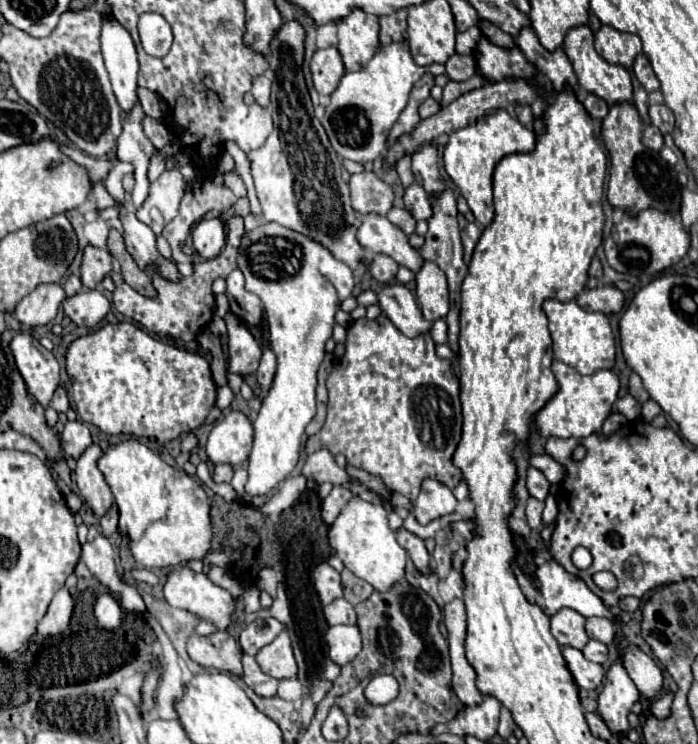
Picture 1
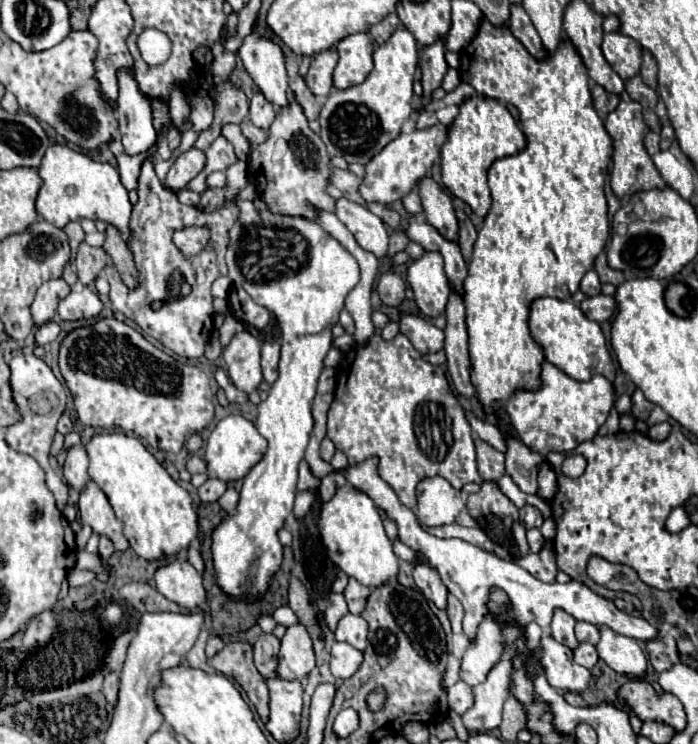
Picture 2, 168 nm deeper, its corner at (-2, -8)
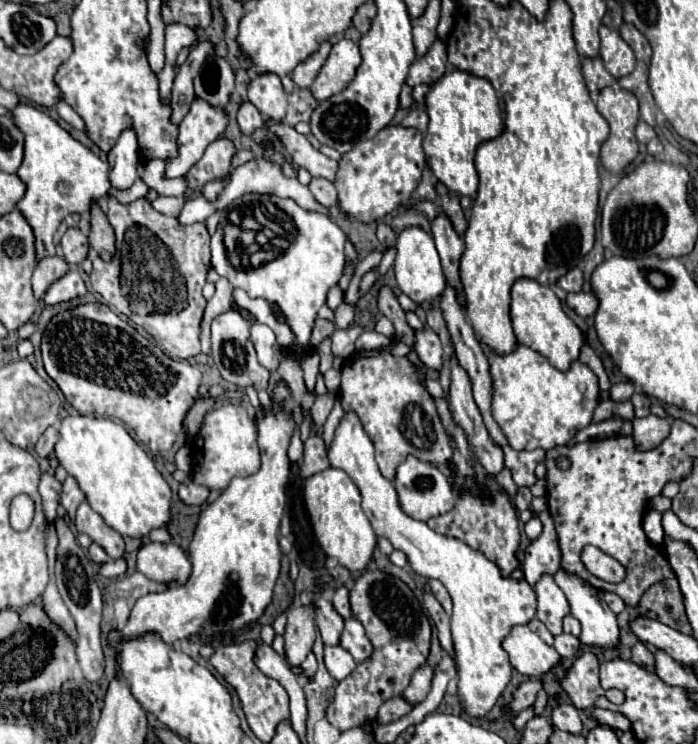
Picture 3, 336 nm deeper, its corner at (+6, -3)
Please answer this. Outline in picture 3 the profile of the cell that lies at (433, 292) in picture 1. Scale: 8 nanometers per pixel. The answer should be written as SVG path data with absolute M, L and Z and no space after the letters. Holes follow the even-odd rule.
M409 227L397 237L397 259L393 267L395 267L395 279L399 289L415 303L437 299L447 285L433 237L419 227Z

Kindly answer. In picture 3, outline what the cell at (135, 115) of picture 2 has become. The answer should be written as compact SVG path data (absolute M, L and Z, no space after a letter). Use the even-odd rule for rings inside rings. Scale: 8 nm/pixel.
M133 127L123 129L115 147L109 151L109 181L117 189L129 189L137 179L139 145Z

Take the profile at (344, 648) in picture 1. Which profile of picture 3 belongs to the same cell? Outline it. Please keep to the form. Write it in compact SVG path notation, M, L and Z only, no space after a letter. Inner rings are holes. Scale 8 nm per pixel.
M327 645L325 647L325 665L327 665L327 671L337 679L345 679L355 667L355 659L351 657L351 653L347 649L343 649L341 645Z

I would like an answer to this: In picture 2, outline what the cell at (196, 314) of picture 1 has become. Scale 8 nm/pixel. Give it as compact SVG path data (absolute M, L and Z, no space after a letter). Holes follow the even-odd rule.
M149 160L141 168L137 192L139 192L139 202L133 206L133 214L131 214L131 222L129 222L129 234L127 234L127 242L129 242L129 248L135 256L135 266L137 266L137 272L139 272L137 286L127 288L121 282L117 272L105 272L109 286L111 286L111 290L109 290L111 304L123 316L137 322L149 336L159 340L165 348L173 350L175 354L179 354L183 358L201 358L205 354L205 346L211 340L211 332L213 332L213 314L215 312L213 312L211 284L219 276L227 274L227 264L225 264L227 232L229 232L231 224L235 224L235 220L239 218L239 208L227 206L227 208L217 210L217 212L203 212L203 210L197 210L195 206L181 204L175 194L171 194L169 190L165 190L161 186L161 182L159 182L159 178L153 170L153 164ZM189 226L209 228L209 242L195 256L185 256L173 242L173 232L189 228Z

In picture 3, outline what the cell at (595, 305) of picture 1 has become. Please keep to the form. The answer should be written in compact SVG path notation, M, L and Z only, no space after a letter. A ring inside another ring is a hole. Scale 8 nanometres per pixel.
M567 293L567 305L579 315L579 317L591 317L595 315L599 301L595 299L593 293Z

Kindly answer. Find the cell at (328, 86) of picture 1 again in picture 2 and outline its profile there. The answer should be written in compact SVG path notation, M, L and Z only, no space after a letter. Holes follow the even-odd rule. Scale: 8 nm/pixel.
M325 50L313 58L305 82L315 96L327 96L331 92L331 88L333 88L331 80L333 80L335 64L337 64L337 52L335 50Z

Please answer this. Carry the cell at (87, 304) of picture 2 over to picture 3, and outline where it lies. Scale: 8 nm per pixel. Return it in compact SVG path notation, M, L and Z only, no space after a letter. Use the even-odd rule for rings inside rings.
M71 269L67 275L63 275L59 281L55 281L47 289L43 301L47 305L57 305L57 303L65 303L65 301L71 301L77 297L85 297L85 293L87 293L87 289L85 289L85 283L83 283L79 271Z

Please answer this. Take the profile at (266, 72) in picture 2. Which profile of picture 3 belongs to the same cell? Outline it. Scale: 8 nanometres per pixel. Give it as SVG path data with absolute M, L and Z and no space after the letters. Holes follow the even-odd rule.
M251 75L249 101L267 117L279 121L285 117L287 93L281 85L279 75Z

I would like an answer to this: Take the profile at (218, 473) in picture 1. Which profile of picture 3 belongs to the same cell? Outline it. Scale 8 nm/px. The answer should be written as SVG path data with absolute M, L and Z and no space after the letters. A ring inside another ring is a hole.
M193 481L179 485L179 499L187 505L203 505L209 497L209 489L203 485L197 485Z

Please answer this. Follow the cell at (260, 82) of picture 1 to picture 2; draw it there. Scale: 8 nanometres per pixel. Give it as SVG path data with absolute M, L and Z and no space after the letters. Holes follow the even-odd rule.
M255 94L251 98L251 106L249 106L249 120L257 126L257 128L269 128L271 122L275 118L275 106L267 104L267 100L263 100L263 94Z

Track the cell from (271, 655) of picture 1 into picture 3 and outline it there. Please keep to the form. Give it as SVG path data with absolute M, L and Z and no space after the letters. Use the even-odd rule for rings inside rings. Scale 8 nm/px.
M291 607L285 625L285 659L289 665L299 665L309 655L315 641L315 619L309 607Z

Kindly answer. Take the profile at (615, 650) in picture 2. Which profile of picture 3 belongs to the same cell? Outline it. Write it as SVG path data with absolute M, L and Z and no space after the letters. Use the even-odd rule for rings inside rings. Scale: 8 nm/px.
M559 569L555 573L555 583L561 587L561 591L565 593L567 601L569 601L569 607L571 607L571 615L575 619L579 619L581 623L581 637L579 641L583 645L589 645L589 647L601 647L601 649L615 649L619 647L619 625L617 625L617 619L615 619L615 613L607 607L607 603L603 603L599 597L597 597L597 589L585 585L583 579L579 579L577 575L571 575L563 569Z

